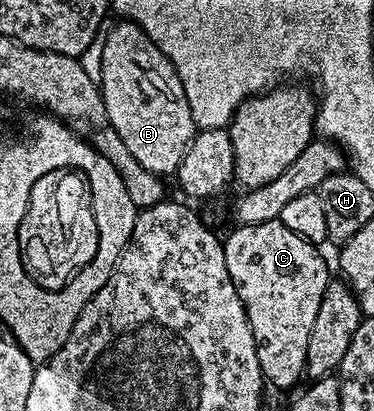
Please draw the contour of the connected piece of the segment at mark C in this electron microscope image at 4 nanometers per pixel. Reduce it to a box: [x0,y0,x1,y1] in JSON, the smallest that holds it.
[223,219,330,389]

